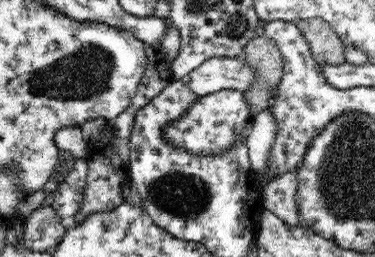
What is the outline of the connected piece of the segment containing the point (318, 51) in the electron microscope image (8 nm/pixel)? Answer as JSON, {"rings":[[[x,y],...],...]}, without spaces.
{"rings":[[[321,18],[298,20],[296,26],[304,33],[314,59],[322,64],[338,66],[346,63],[344,43],[336,31]]]}

